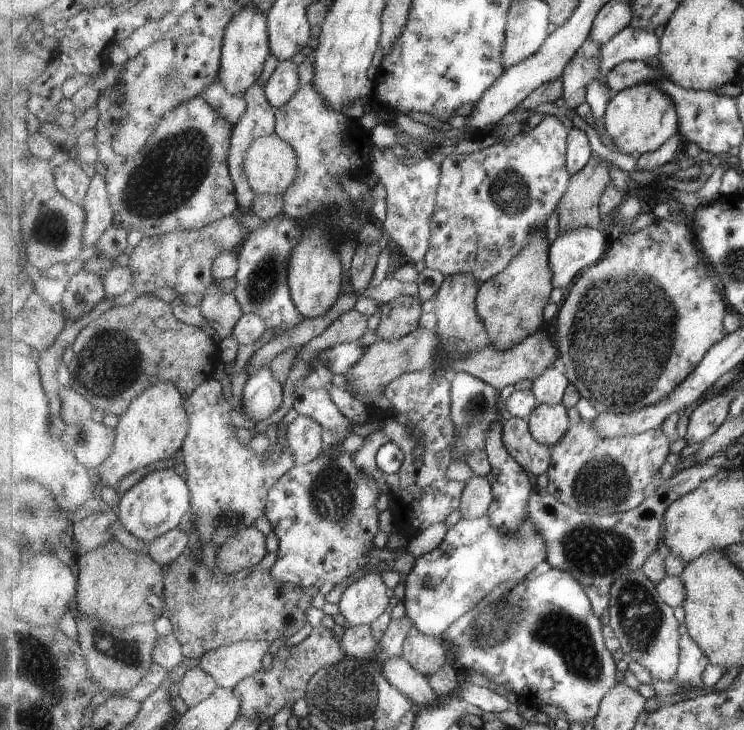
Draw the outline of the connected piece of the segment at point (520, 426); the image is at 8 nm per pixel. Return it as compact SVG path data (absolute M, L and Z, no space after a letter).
M513 417L504 424L504 445L509 454L533 476L541 476L551 466L552 448L540 443L530 431L529 421Z

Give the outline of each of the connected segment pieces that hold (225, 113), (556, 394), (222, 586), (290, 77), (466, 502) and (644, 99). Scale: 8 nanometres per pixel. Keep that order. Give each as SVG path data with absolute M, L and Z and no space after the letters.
M218 78L204 90L201 97L216 108L221 117L227 118L233 127L241 120L247 108L245 97L231 94Z
M556 365L545 371L532 385L533 394L541 405L557 406L563 402L569 379L562 366Z
M190 551L167 566L164 616L172 623L173 633L180 640L186 658L200 659L211 649L241 641L271 643L279 638L291 638L307 624L305 610L311 607L312 596L305 594L301 587L277 581L270 570L255 568L249 578L233 576L228 582L205 569Z
M281 61L264 86L266 99L275 110L284 107L300 90L299 68L292 61Z
M474 474L462 496L461 519L478 519L487 515L493 499L491 482L484 476Z
M653 82L618 92L610 101L604 116L605 134L623 154L633 157L659 150L680 132L680 118L673 99Z

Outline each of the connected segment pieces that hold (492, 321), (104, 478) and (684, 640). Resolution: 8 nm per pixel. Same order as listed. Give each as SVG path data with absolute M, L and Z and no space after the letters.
M545 228L535 230L529 244L518 254L516 260L502 273L480 286L476 298L477 312L488 330L491 344L501 351L512 349L546 326L543 310L550 303L554 289L551 248L552 244L545 238Z
M172 382L157 383L140 394L120 416L116 426L114 451L103 464L98 466L99 483L115 489L121 478L129 476L146 466L168 461L181 452L189 424L189 415L185 408L184 396L178 386Z
M688 632L680 638L680 647L680 669L674 681L679 684L689 682L692 686L702 686L703 673L710 665L709 657Z

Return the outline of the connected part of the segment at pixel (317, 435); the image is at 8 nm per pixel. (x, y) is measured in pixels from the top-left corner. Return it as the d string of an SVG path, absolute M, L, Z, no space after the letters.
M298 415L287 427L288 446L296 456L296 464L304 465L313 462L317 457L327 454L327 448L321 440L325 430L314 418Z

